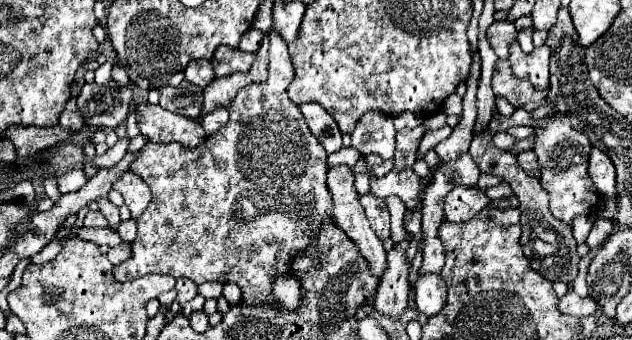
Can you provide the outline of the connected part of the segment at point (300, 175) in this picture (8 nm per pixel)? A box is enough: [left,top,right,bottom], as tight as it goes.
[114,30,332,308]

